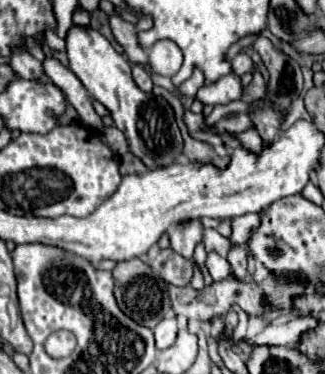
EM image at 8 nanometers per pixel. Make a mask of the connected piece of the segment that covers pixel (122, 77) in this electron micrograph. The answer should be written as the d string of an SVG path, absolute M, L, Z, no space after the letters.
M73 27L67 35L67 57L69 69L79 77L89 95L93 95L111 113L115 127L127 137L129 151L147 167L169 167L173 159L179 159L185 147L179 131L173 107L163 97L147 95L141 91L131 77L131 63L125 55L117 53L111 43L97 31Z

